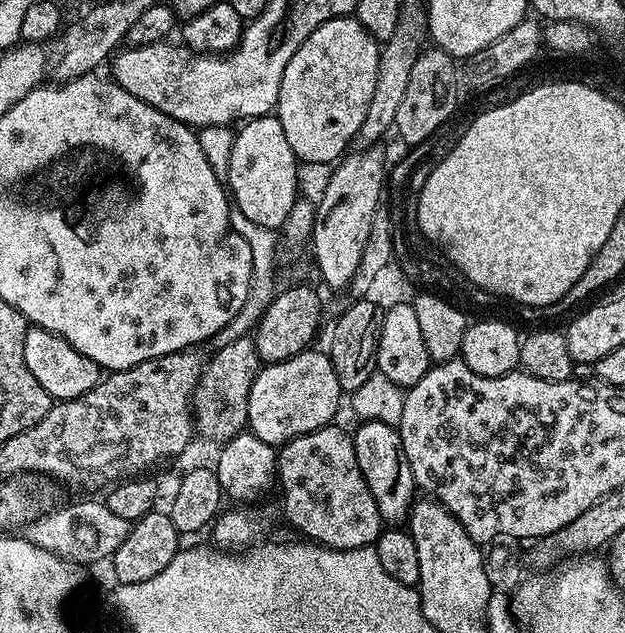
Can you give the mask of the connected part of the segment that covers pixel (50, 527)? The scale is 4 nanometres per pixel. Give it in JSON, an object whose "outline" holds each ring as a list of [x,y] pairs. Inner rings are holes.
{"outline":[[[102,500],[75,501],[72,505],[56,507],[49,513],[43,514],[25,527],[27,540],[37,547],[45,547],[45,551],[56,553],[67,561],[106,562],[125,543],[125,535],[129,535],[132,522],[121,519],[121,515],[113,515],[109,507]]]}

